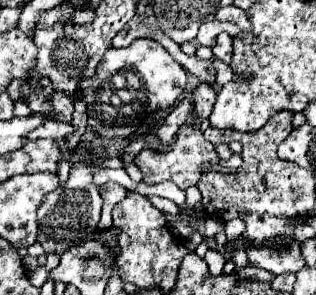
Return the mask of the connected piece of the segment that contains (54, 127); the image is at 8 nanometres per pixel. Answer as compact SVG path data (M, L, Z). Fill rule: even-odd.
M47 120L47 122L41 124L39 128L31 130L25 138L27 138L27 140L37 140L37 138L55 138L55 140L61 140L61 138L71 136L71 132L73 132L71 124L57 122L57 120Z

